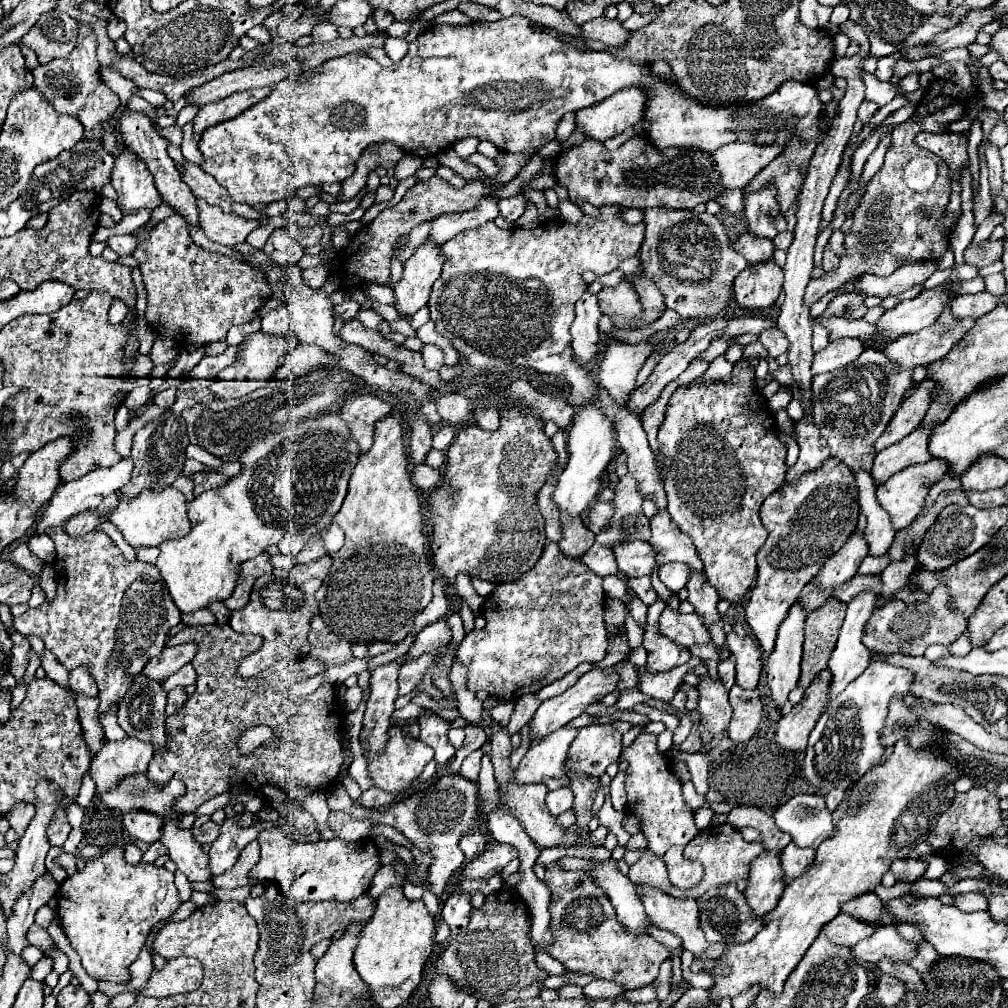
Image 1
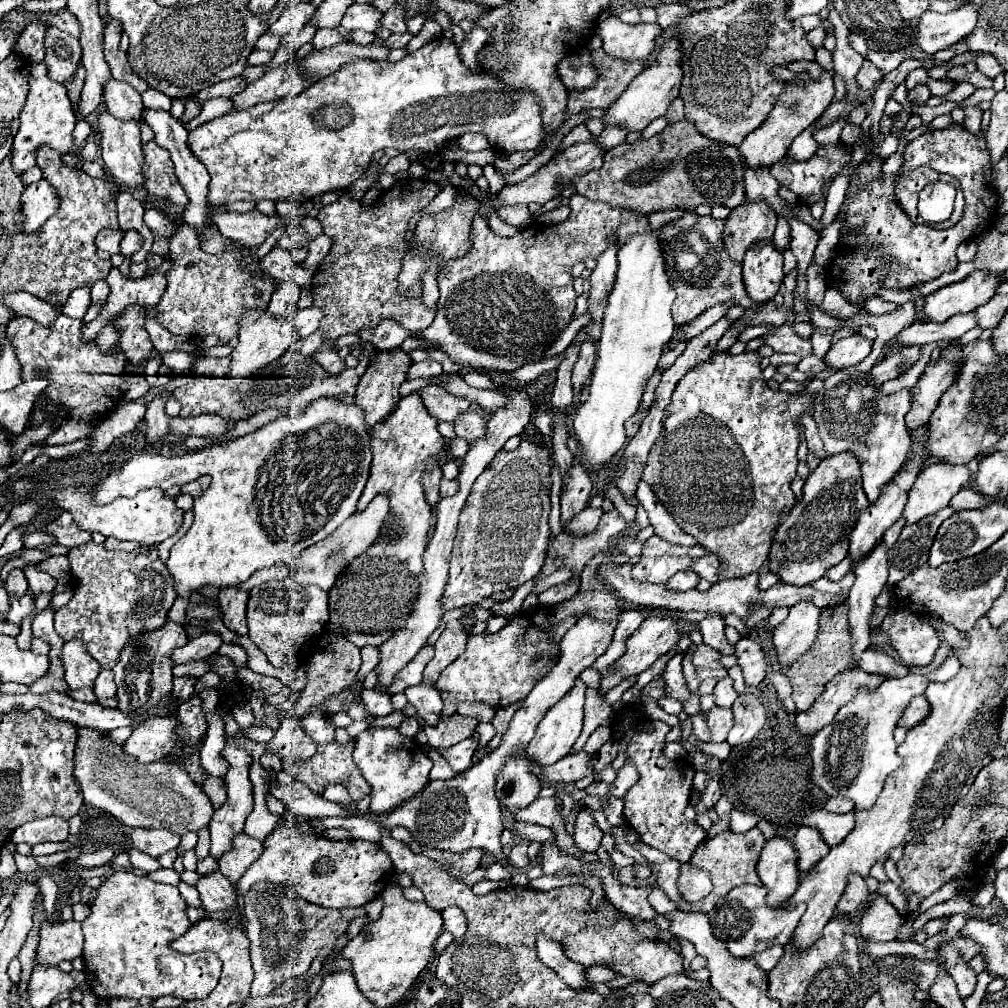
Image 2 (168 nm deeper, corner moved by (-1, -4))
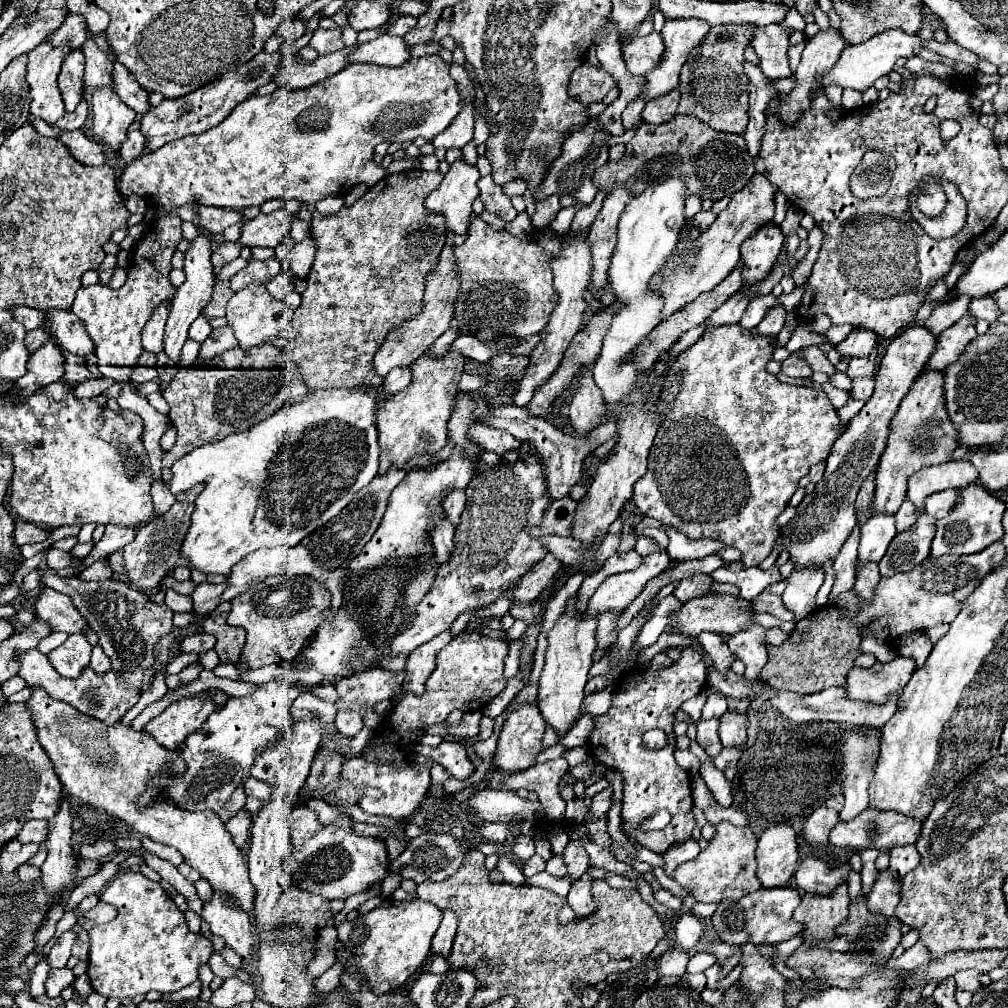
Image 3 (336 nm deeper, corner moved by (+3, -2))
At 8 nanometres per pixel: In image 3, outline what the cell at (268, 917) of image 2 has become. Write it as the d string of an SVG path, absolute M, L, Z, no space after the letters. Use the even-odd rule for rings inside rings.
M315 714L313 720L295 722L293 732L279 744L261 752L251 770L253 778L269 782L269 786L273 786L273 798L269 798L269 802L265 802L263 808L257 814L253 814L249 828L249 854L247 854L249 876L257 890L255 898L257 924L261 928L265 926L265 934L269 940L275 940L281 922L295 922L299 928L305 930L305 934L319 934L321 928L335 916L329 910L329 900L299 890L297 886L293 886L291 876L287 876L283 870L283 860L291 852L291 834L289 834L287 816L299 800L299 790L309 776L309 768L317 754L319 742L321 742L321 722L319 716Z

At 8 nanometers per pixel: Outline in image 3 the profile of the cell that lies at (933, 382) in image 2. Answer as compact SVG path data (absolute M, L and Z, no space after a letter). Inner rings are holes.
M965 314L951 328L941 332L937 350L929 358L925 370L945 370L949 364L953 364L959 358L959 354L965 350L965 346L977 336L975 322L977 320L971 314Z

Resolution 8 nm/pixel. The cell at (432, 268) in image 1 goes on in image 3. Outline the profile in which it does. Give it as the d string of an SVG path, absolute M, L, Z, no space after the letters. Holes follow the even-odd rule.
M455 160L449 166L449 172L445 174L439 188L427 196L427 210L443 214L451 232L467 234L471 204L479 196L479 178L481 174L477 166L471 166L465 160Z

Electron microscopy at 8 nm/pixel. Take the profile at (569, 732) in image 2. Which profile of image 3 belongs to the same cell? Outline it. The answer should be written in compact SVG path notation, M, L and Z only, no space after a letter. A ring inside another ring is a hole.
M577 594L567 600L563 614L557 618L553 628L547 632L547 650L545 650L545 666L539 676L539 708L541 716L547 724L551 724L559 736L567 734L573 720L579 714L579 706L585 698L585 684L587 672L591 668L591 656L597 648L595 642L595 628L597 618L581 618L581 612L575 608Z

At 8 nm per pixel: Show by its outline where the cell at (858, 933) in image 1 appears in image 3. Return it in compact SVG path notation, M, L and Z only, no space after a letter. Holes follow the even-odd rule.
M883 870L879 872L873 884L873 892L867 896L867 906L885 916L893 916L895 906L899 904L899 892L901 892L901 880L893 878L889 870Z

